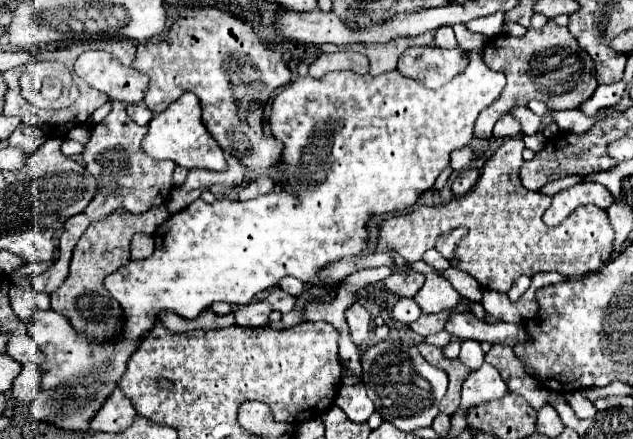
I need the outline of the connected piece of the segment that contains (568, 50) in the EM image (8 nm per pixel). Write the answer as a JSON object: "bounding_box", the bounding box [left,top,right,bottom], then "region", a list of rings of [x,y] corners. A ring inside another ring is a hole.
{"bounding_box":[475,19,597,139],"region":[[[553,19],[547,21],[543,29],[529,29],[523,37],[505,37],[497,35],[489,39],[483,51],[485,63],[489,69],[501,71],[507,77],[507,85],[497,101],[481,111],[475,123],[477,139],[491,139],[493,125],[517,105],[527,105],[531,99],[543,101],[549,111],[561,109],[577,109],[583,101],[587,101],[597,89],[595,79],[595,63],[585,51],[579,49],[577,41],[569,33],[567,27],[559,27]]]}

